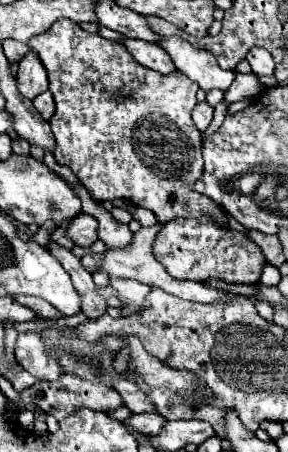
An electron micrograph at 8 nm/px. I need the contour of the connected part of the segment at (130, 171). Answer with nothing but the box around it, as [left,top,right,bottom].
[28,20,226,226]

